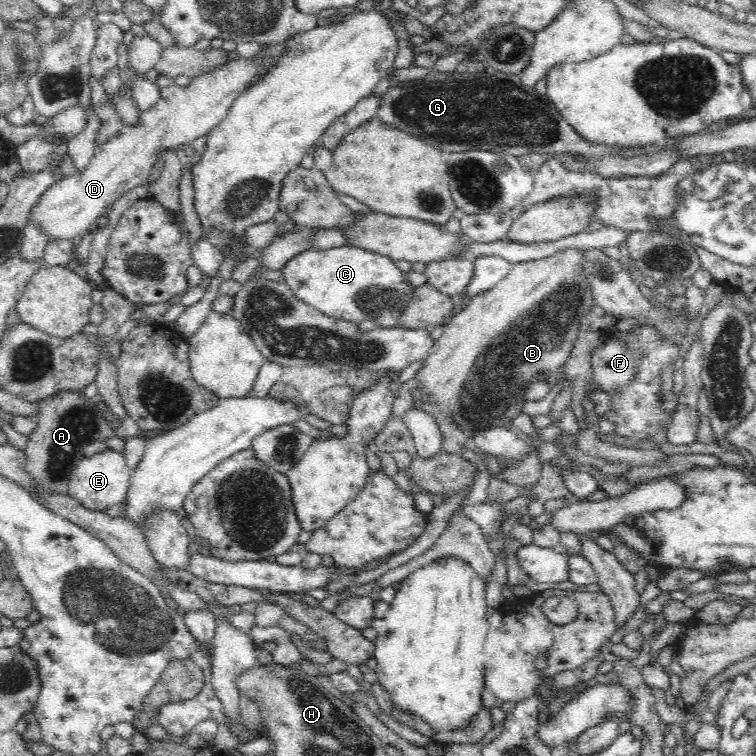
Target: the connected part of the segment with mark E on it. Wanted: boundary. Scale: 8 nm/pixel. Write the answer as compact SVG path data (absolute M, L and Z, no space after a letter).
M109 449L90 458L85 457L76 465L69 483L69 496L86 511L104 513L109 508L120 507L125 503L130 476L131 469L125 456Z

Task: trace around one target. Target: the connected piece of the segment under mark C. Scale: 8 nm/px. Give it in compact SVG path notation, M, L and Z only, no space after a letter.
M352 246L303 250L282 268L292 292L326 316L356 325L379 320L381 328L404 328L402 316L416 300L416 286L392 257Z

